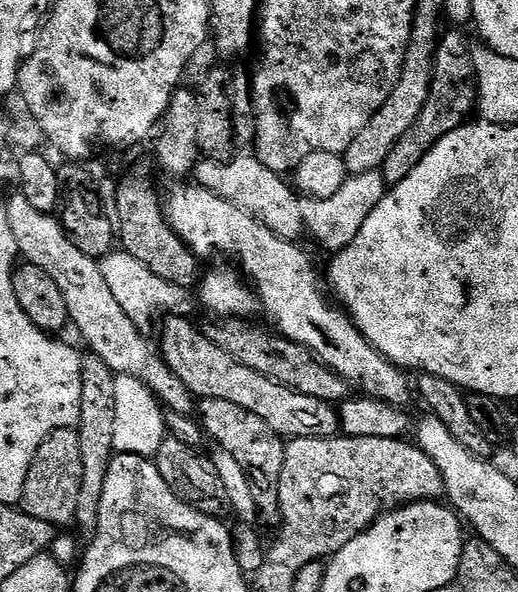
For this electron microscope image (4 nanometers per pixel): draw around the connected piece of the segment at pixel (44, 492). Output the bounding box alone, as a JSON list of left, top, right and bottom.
[21,429,81,525]

